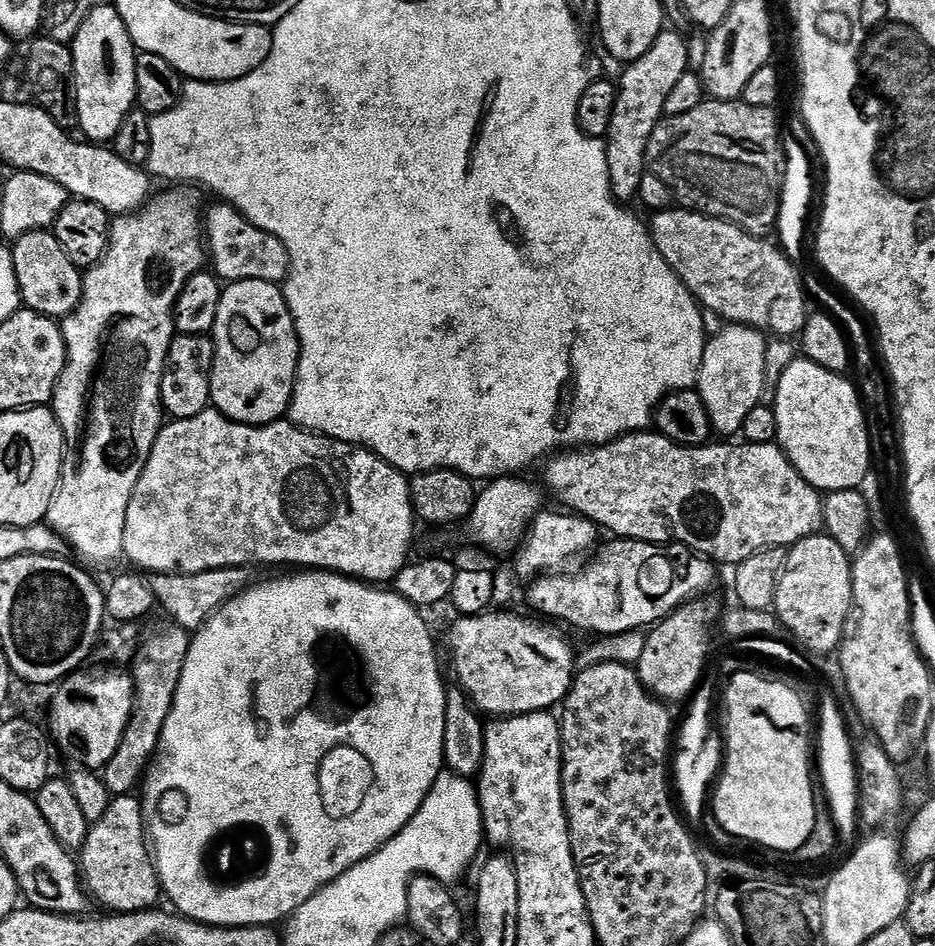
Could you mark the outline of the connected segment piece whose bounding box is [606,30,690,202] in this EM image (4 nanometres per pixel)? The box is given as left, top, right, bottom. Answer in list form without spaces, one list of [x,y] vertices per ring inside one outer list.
[[[664,30],[644,57],[623,69],[624,77],[618,80],[616,105],[606,137],[610,186],[617,200],[628,202],[639,197],[642,178],[646,174],[648,143],[664,116],[670,90],[674,90],[678,78],[682,78],[682,74],[689,71],[689,68],[687,42],[678,33]]]

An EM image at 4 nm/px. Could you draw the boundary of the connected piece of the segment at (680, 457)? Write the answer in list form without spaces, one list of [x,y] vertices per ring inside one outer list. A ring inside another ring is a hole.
[[[645,430],[643,432],[630,432],[627,436],[620,436],[616,440],[610,440],[606,444],[599,446],[588,446],[583,450],[564,450],[553,455],[547,461],[548,469],[544,472],[544,480],[548,483],[548,488],[565,504],[565,509],[579,514],[594,521],[597,526],[609,528],[613,537],[622,540],[644,540],[647,544],[665,546],[664,544],[685,544],[688,548],[693,548],[693,553],[707,558],[717,565],[729,564],[735,566],[741,564],[746,558],[750,558],[755,552],[760,552],[764,548],[782,548],[797,544],[799,540],[804,540],[808,536],[817,535],[824,528],[824,501],[821,493],[788,460],[779,443],[750,444],[739,442],[720,442],[716,444],[709,442],[703,446],[685,446],[676,444],[669,436],[662,436],[655,430]]]

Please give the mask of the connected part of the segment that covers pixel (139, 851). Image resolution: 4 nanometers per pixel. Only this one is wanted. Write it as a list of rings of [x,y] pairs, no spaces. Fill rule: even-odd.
[[[132,794],[115,797],[106,814],[89,827],[86,842],[78,852],[78,867],[89,897],[116,914],[146,912],[157,907],[156,899],[162,896],[154,856],[146,839],[144,809],[134,797]]]

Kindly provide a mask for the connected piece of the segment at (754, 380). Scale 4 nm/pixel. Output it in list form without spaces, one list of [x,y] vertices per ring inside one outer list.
[[[729,323],[704,346],[698,391],[712,420],[713,433],[732,438],[741,431],[746,416],[765,398],[764,383],[768,380],[768,340],[759,328]]]

